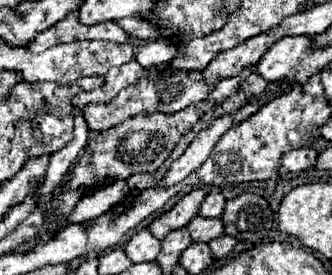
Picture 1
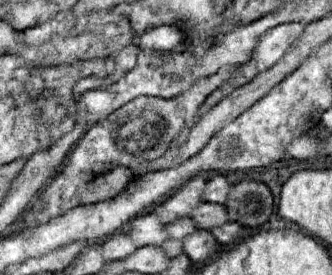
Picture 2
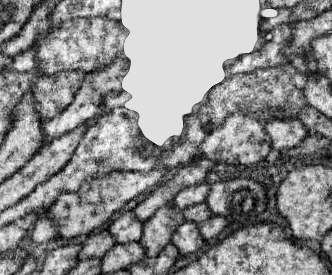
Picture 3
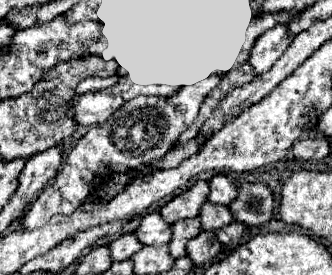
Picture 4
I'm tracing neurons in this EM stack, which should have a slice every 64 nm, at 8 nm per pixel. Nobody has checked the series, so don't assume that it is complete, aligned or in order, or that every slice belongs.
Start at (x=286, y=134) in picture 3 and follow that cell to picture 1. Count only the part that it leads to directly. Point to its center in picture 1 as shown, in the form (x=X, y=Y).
(x=299, y=160)

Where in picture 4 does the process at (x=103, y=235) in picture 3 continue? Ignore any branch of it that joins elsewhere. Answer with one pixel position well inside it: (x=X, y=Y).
(x=121, y=250)

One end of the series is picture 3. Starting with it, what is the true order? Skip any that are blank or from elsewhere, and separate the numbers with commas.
3, 1, 2, 4

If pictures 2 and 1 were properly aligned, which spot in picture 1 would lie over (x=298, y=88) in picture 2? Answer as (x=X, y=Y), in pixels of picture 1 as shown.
(x=298, y=103)

